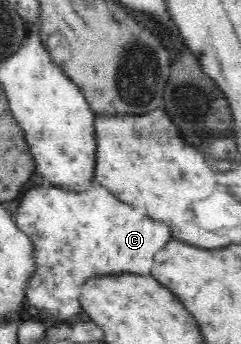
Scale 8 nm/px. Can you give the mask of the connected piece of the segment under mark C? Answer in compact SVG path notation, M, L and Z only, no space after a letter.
M94 180L88 183L87 189L83 191L74 191L71 188L55 187L44 188L40 186L38 190L26 192L21 196L20 206L16 210L16 221L18 228L30 237L31 244L33 245L32 260L35 262L35 270L32 271L31 277L27 280L26 300L27 303L36 307L40 312L44 312L47 317L52 317L52 321L66 322L67 324L76 324L77 322L86 320L86 314L83 314L82 306L78 304L80 300L80 284L93 275L117 275L119 272L133 272L134 274L150 275L154 264L154 255L172 238L170 236L170 228L164 226L162 222L152 220L146 210L134 210L131 203L120 202L117 195L113 191L108 190L105 186L100 186L98 181Z

